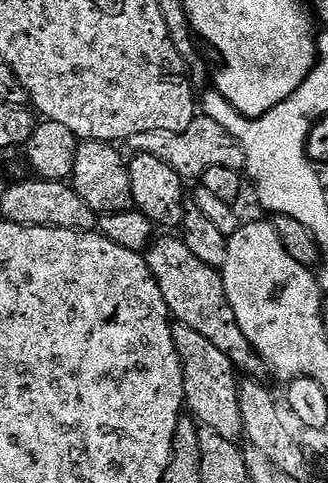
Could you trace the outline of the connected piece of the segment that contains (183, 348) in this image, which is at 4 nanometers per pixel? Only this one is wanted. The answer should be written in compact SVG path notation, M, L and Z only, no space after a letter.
M180 325L173 328L175 349L181 358L183 369L183 389L185 390L185 407L188 414L196 418L201 427L210 427L219 433L219 437L237 441L242 438L245 430L243 413L239 411L238 376L235 374L233 363L207 341L195 329L187 329Z

